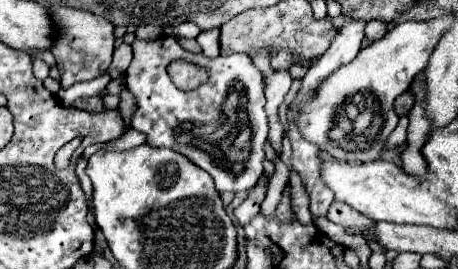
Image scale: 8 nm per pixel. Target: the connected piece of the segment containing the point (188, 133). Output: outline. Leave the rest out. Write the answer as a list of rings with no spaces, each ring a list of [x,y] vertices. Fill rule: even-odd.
[[[161,36],[155,40],[135,40],[133,42],[133,62],[127,70],[127,88],[137,98],[137,112],[133,116],[131,126],[139,132],[147,134],[147,144],[171,148],[179,154],[185,154],[193,164],[199,164],[213,176],[217,192],[241,192],[251,190],[263,174],[265,150],[263,144],[267,140],[267,114],[265,114],[265,76],[251,62],[247,54],[231,54],[207,58],[205,54],[193,54],[183,50],[173,36]],[[173,60],[187,60],[195,66],[209,66],[209,82],[201,84],[195,90],[183,92],[175,88],[171,76],[167,74],[167,66]]]

